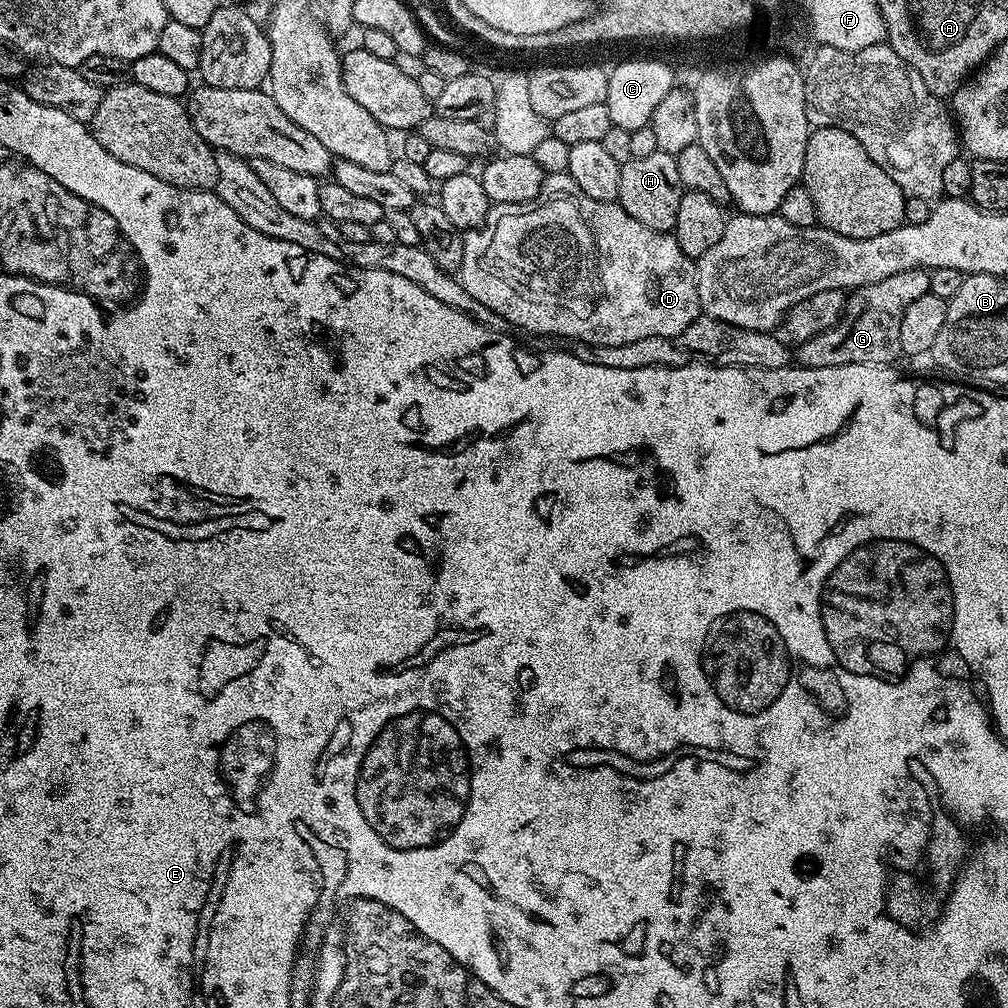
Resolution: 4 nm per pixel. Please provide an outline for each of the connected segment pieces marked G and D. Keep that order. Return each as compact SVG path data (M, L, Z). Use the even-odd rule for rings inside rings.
M911 268L902 270L902 274L890 274L890 278L882 278L882 282L855 289L848 296L844 317L830 330L799 345L794 352L795 359L806 368L847 364L895 365L902 355L898 338L902 330L902 317L913 302L929 291L929 286L928 272L922 268Z
M567 174L545 175L544 192L548 195L550 192L564 193L561 196L545 195L531 204L497 204L489 207L488 217L483 224L463 233L464 249L458 277L465 289L483 306L501 315L513 329L537 332L540 336L565 336L568 342L581 340L602 346L622 346L626 342L638 342L638 338L682 334L690 322L701 316L696 266L693 257L682 254L675 235L642 226L642 222L630 218L630 214L626 214L619 203L607 204L590 199L578 192L578 182L574 182ZM584 236L584 244L590 246L590 258L586 260L588 264L598 260L596 248L600 238L606 286L604 296L586 296L586 292L574 286L574 252L578 248L578 240Z

